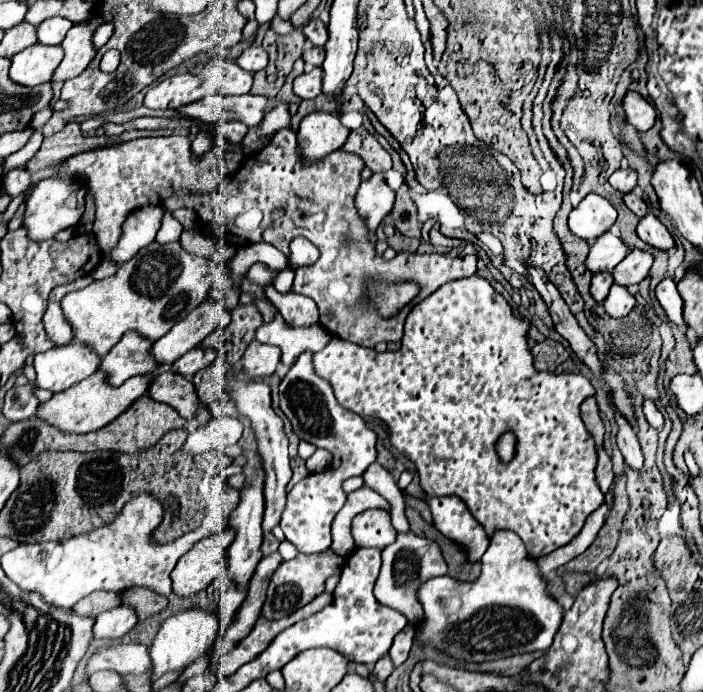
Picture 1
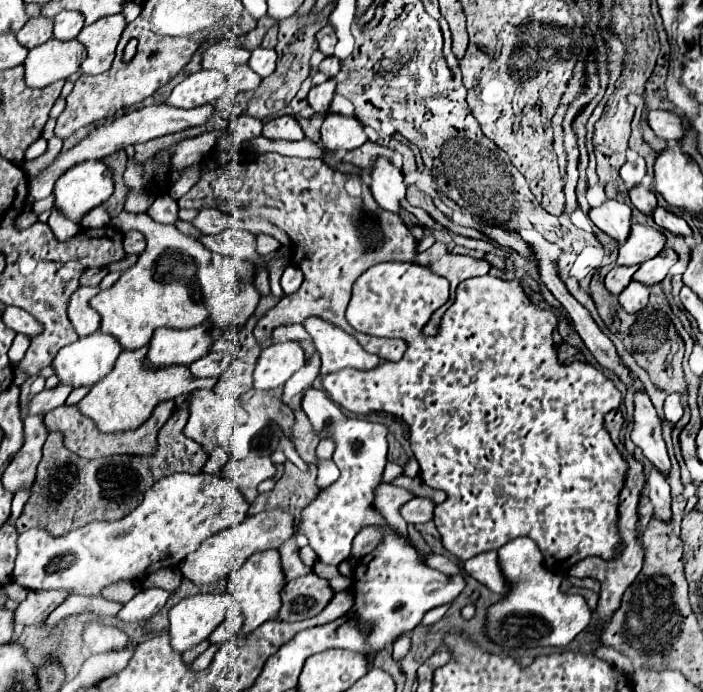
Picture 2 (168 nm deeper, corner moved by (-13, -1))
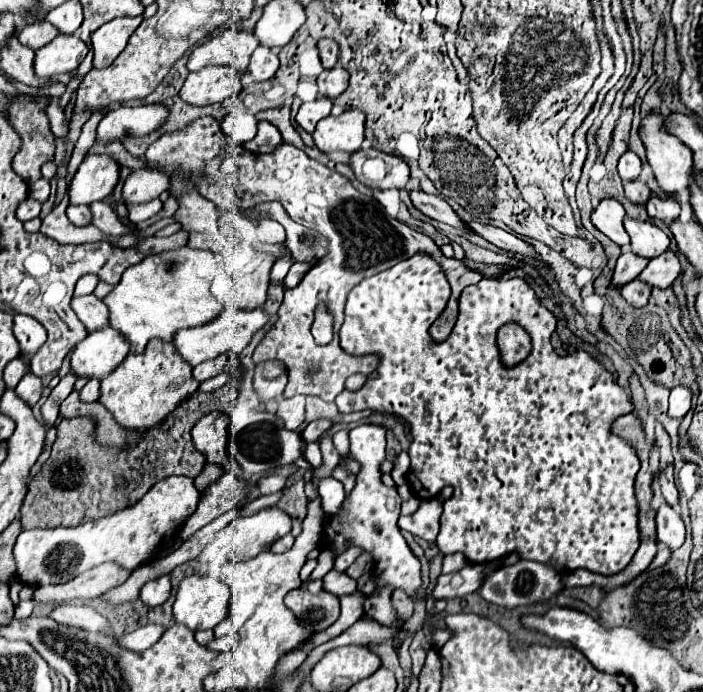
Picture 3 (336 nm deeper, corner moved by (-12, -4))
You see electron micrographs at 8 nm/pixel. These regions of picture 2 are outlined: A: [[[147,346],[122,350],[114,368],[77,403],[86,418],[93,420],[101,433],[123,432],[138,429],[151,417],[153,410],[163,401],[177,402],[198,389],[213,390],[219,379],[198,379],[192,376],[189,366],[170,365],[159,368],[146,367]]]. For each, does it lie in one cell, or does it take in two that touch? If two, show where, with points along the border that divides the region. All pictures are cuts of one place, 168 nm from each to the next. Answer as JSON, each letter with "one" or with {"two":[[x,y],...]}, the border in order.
{"A":"one"}

